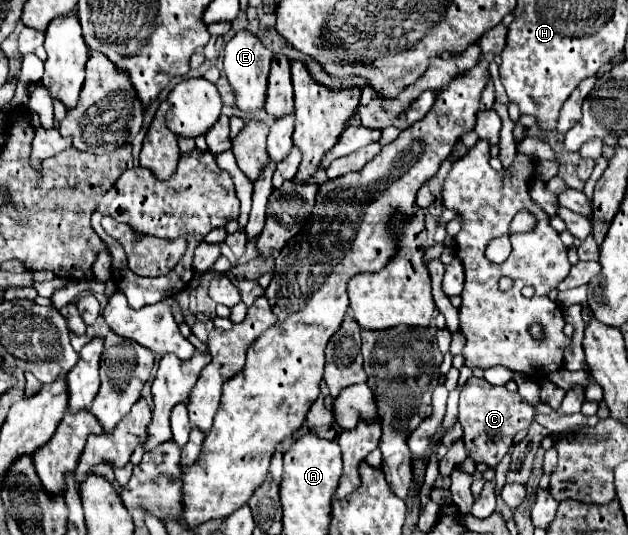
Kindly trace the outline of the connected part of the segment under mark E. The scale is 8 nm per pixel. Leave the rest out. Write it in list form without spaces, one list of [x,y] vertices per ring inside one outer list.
[[[247,28],[235,32],[235,36],[225,44],[225,58],[223,58],[225,60],[225,74],[227,74],[229,82],[231,82],[231,86],[235,88],[237,106],[241,110],[253,112],[253,110],[263,108],[271,58],[273,58],[271,50],[261,42],[261,38],[257,34],[253,34]]]

